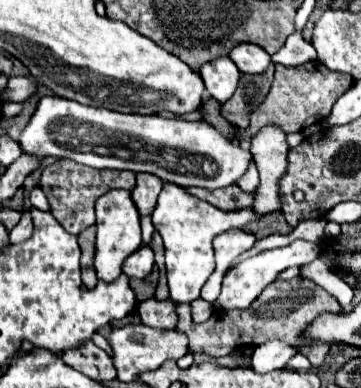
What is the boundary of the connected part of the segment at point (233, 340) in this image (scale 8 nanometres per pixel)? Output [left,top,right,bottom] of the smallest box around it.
[176,278,342,358]

